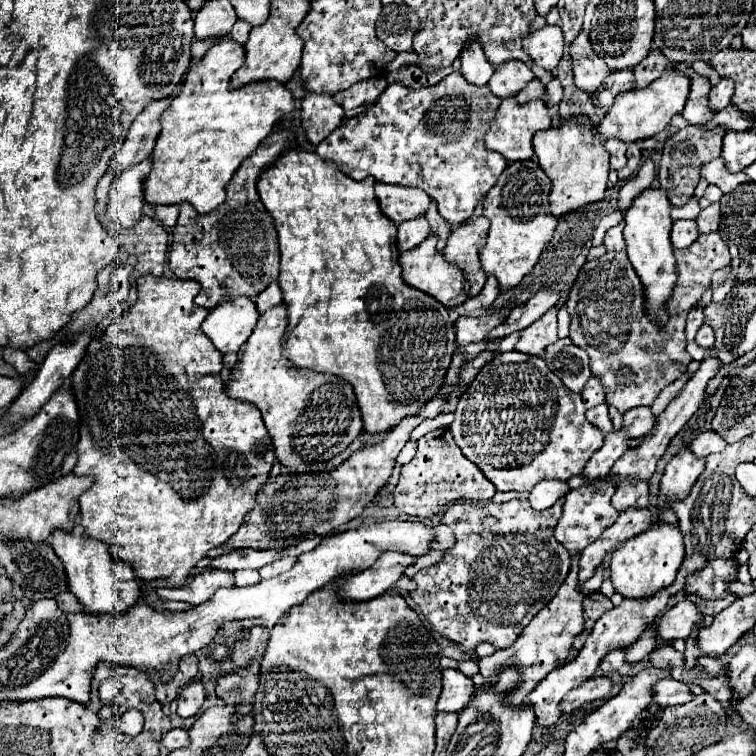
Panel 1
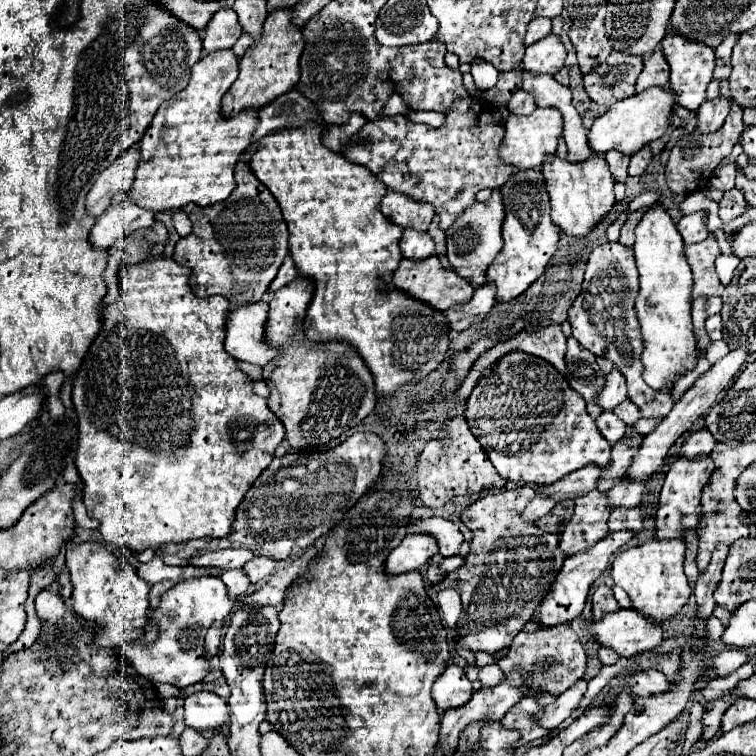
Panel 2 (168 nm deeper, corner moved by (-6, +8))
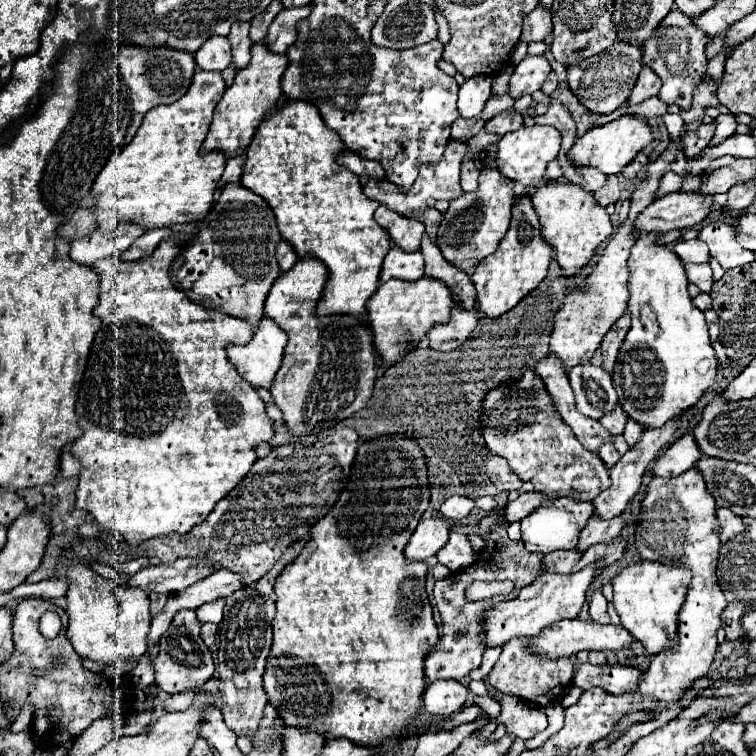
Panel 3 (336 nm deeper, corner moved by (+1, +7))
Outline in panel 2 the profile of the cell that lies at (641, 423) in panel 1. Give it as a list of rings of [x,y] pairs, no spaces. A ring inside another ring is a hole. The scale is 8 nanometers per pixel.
[[[629,400],[621,402],[617,408],[613,408],[613,412],[615,412],[627,426],[631,426],[631,424],[635,424],[635,422],[639,420],[639,408],[633,406],[633,402],[629,402]]]

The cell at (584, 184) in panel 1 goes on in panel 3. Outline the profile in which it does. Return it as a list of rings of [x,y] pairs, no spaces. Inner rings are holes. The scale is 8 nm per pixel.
[[[546,181],[532,193],[532,205],[540,217],[542,237],[556,249],[556,261],[564,275],[576,275],[584,267],[594,249],[612,235],[612,223],[606,209],[596,203],[594,193],[588,193],[570,181]]]

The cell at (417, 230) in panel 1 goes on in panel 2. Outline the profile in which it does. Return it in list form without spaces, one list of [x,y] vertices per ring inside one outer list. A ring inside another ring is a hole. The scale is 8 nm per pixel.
[[[405,228],[403,230],[403,238],[399,242],[399,250],[401,250],[401,258],[421,262],[421,260],[425,260],[425,258],[435,254],[435,244],[427,236],[427,232],[419,234],[417,230]]]

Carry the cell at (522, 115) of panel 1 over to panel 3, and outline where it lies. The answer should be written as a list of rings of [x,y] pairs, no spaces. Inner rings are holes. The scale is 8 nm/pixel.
[[[524,125],[518,131],[506,133],[498,143],[496,153],[496,165],[500,173],[512,181],[518,181],[522,185],[538,185],[544,179],[548,161],[556,159],[560,149],[560,131],[554,125]]]

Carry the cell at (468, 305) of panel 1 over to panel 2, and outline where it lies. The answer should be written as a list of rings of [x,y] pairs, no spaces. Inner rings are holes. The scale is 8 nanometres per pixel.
[[[483,284],[473,292],[473,298],[467,304],[453,306],[445,312],[447,324],[455,332],[463,332],[475,324],[479,324],[495,304],[495,286]]]

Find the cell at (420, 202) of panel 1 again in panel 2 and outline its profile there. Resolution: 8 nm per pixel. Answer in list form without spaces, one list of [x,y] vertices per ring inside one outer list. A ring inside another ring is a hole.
[[[387,192],[381,200],[381,212],[393,224],[399,224],[401,228],[415,228],[417,232],[425,232],[435,214],[429,204],[415,202],[397,192]]]

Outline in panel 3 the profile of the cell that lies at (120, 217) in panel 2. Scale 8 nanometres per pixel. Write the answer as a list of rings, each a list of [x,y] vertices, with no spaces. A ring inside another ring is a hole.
[[[130,221],[118,223],[114,231],[96,229],[84,239],[72,241],[70,257],[82,265],[94,265],[94,261],[98,259],[106,259],[112,257],[114,253],[126,251],[134,243],[134,239],[138,239],[142,233],[144,227]]]

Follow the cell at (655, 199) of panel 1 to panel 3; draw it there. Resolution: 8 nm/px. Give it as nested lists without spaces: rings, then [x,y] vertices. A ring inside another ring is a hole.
[[[650,231],[636,239],[630,259],[628,259],[628,311],[632,317],[632,327],[620,347],[618,361],[612,371],[614,387],[618,391],[618,399],[626,415],[642,423],[644,427],[660,427],[668,419],[676,417],[678,413],[690,409],[698,403],[704,391],[708,391],[716,377],[718,359],[708,339],[708,327],[704,315],[698,307],[694,307],[688,295],[688,279],[684,273],[684,263],[678,255],[664,243],[658,243],[658,233]]]

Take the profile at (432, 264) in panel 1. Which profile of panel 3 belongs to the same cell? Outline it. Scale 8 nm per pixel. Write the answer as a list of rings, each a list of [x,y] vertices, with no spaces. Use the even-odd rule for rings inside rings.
[[[390,279],[388,283],[382,283],[366,303],[368,321],[374,331],[374,345],[380,349],[382,363],[392,365],[398,359],[398,355],[404,349],[412,349],[430,331],[434,323],[446,323],[450,319],[450,311],[454,309],[454,305],[456,303],[450,287],[440,283],[440,279]]]

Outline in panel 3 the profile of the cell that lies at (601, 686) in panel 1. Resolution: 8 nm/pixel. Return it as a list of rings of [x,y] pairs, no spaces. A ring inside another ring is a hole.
[[[494,691],[494,693],[502,705],[502,711],[496,717],[496,723],[506,725],[508,733],[518,735],[520,739],[532,739],[536,733],[546,729],[548,719],[546,719],[546,713],[542,707],[536,707],[514,695],[498,693],[498,691]]]

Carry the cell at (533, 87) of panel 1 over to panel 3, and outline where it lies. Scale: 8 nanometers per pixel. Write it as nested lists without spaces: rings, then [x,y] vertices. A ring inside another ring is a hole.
[[[510,109],[510,111],[502,111],[502,113],[498,113],[496,117],[492,117],[492,119],[486,123],[486,127],[488,127],[488,131],[492,131],[492,133],[504,135],[504,133],[508,133],[508,131],[520,129],[522,123],[524,123],[522,113],[518,113],[516,109]]]

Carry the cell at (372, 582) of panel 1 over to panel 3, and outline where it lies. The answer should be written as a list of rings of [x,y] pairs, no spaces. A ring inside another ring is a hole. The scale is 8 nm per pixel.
[[[444,517],[420,519],[418,529],[412,533],[404,549],[404,557],[408,561],[430,561],[438,553],[438,549],[442,549],[448,541],[450,527],[452,523]]]

